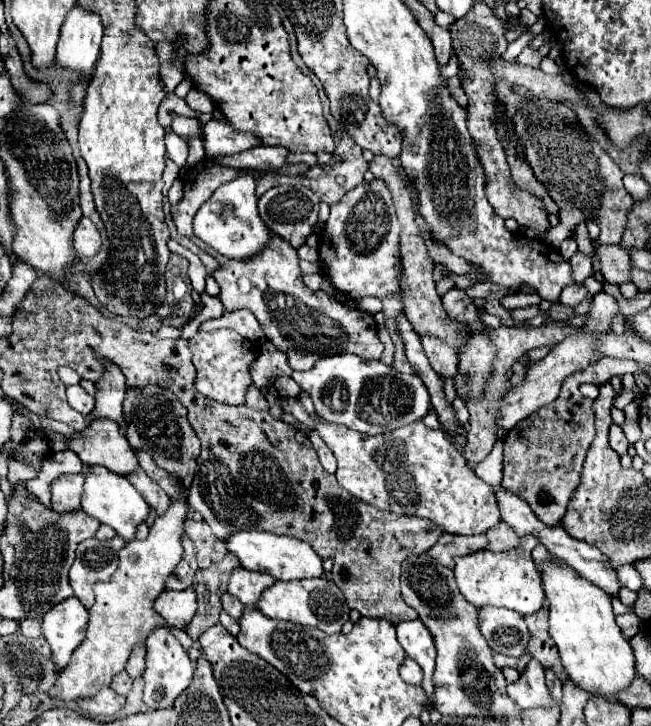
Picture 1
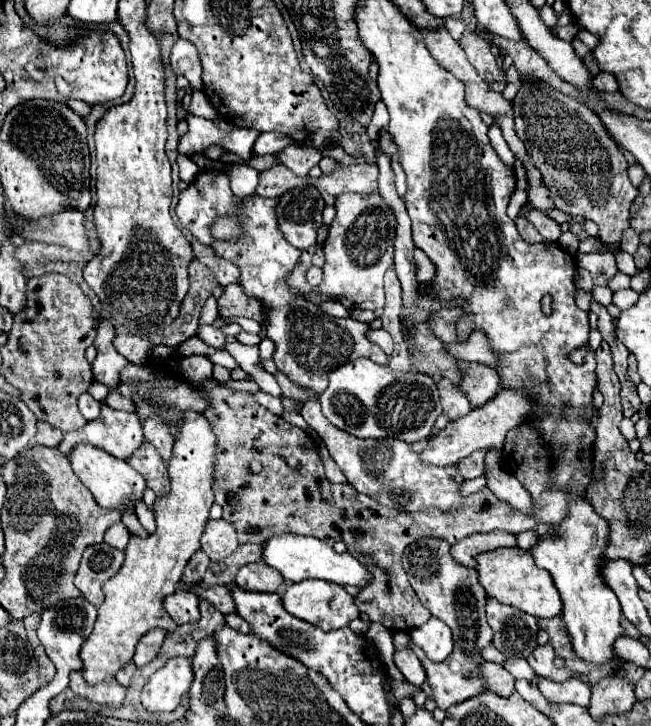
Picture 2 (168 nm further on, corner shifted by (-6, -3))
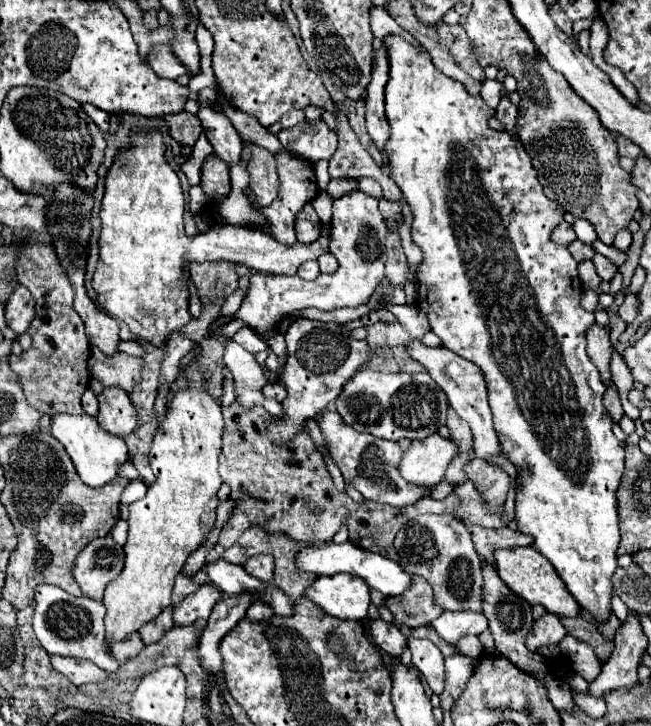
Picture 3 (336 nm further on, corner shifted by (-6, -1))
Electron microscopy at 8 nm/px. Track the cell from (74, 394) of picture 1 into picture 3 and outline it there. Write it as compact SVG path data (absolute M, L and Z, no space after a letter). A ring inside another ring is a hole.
M87 390L85 394L83 394L83 398L81 398L81 404L83 404L83 410L85 410L85 414L89 414L89 416L97 416L97 396L91 392L91 390Z

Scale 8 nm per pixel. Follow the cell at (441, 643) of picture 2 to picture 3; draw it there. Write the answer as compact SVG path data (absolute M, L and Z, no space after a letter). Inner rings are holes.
M443 612L431 626L447 644L455 646L463 636L487 630L487 618L477 612Z

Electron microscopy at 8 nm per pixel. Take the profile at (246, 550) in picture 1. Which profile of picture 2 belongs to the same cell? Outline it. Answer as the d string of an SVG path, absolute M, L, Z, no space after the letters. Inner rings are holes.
M283 534L283 536L273 536L271 540L267 540L265 548L263 548L263 560L277 568L281 572L281 576L289 582L301 582L307 578L321 578L327 582L335 582L341 586L367 586L371 580L371 572L367 572L367 568L353 558L349 552L337 554L333 550L333 546L323 544L321 540L315 540L313 536L295 536L295 534Z

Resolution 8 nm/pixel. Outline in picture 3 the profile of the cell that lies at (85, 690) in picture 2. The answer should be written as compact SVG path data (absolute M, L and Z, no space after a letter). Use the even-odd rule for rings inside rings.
M51 656L51 664L55 670L65 674L69 682L75 686L85 686L93 682L105 682L109 678L109 672L101 670L89 660L77 660L77 658L63 658L63 656Z

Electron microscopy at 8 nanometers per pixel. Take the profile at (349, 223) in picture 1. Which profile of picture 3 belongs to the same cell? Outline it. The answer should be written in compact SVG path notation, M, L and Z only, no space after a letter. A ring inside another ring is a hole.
M359 190L341 196L333 202L333 220L329 234L329 252L337 258L339 268L333 274L317 276L307 282L299 276L271 276L251 272L247 294L235 312L235 320L243 320L257 334L265 334L273 330L273 326L291 312L303 308L319 308L319 310L335 310L335 308L357 308L367 304L385 278L385 236L387 224L379 210L379 200L367 196Z

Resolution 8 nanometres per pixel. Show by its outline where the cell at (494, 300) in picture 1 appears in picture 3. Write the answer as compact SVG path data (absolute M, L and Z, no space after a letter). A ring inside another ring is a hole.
M387 34L383 38L383 44L387 48L387 58L391 62L389 82L385 86L385 112L387 112L389 126L391 126L391 136L389 136L389 142L385 148L387 156L389 156L389 176L395 180L395 184L401 188L401 192L407 198L407 204L413 212L413 224L411 224L413 242L423 250L423 264L419 266L419 272L417 272L417 282L419 282L417 306L427 314L431 330L443 340L445 348L449 348L451 352L459 354L461 358L477 364L483 370L487 388L489 388L489 406L491 406L495 430L497 430L499 442L501 442L501 452L515 464L515 468L521 470L521 478L523 478L523 486L521 486L523 490L519 490L517 500L515 500L515 518L517 518L519 532L533 538L531 546L535 550L539 550L539 554L543 554L553 564L559 578L565 582L567 590L577 600L581 612L589 614L593 624L601 626L611 616L611 598L615 594L613 582L611 582L613 572L617 568L615 552L619 546L615 490L623 476L625 450L623 450L623 444L611 432L613 420L601 404L605 386L585 350L587 348L585 334L591 328L591 324L595 322L595 314L583 310L579 304L581 282L577 276L577 262L565 246L559 246L559 244L551 242L551 238L549 238L551 230L559 222L563 222L563 208L559 204L551 202L543 194L543 188L537 180L537 172L533 170L531 158L523 150L523 144L519 142L519 138L509 136L507 132L497 132L497 130L489 128L487 120L493 116L493 108L489 108L481 96L467 94L467 90L461 82L441 74L433 66L429 52L409 44L403 36Z

